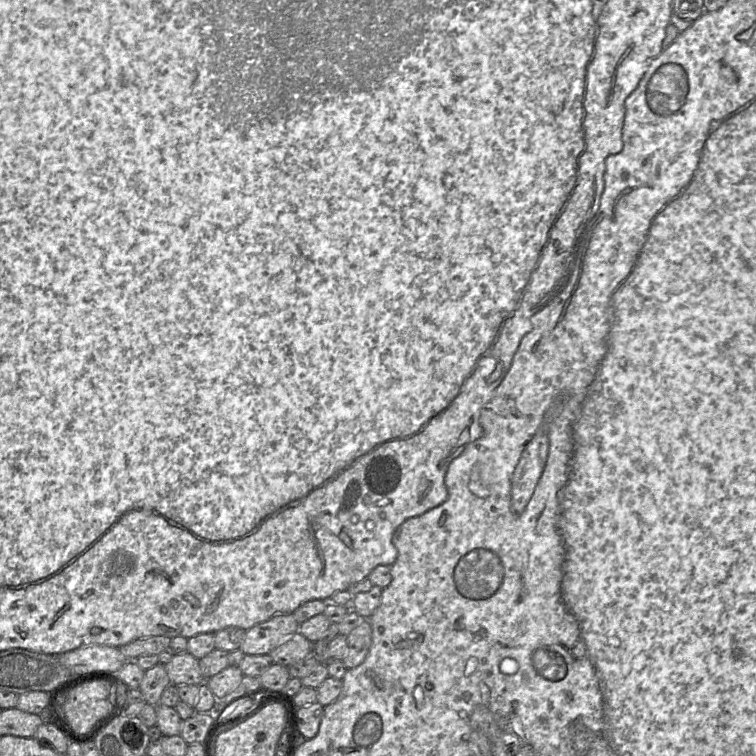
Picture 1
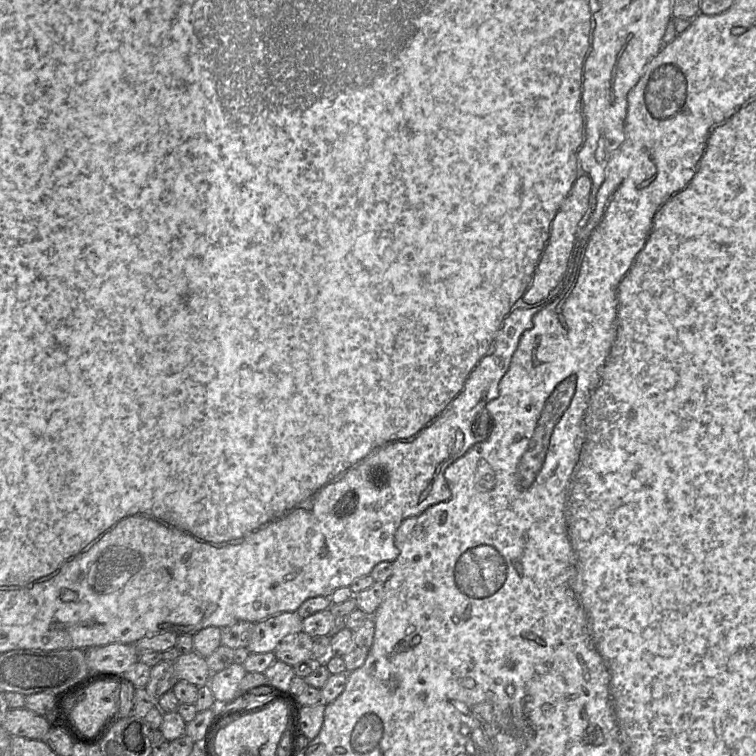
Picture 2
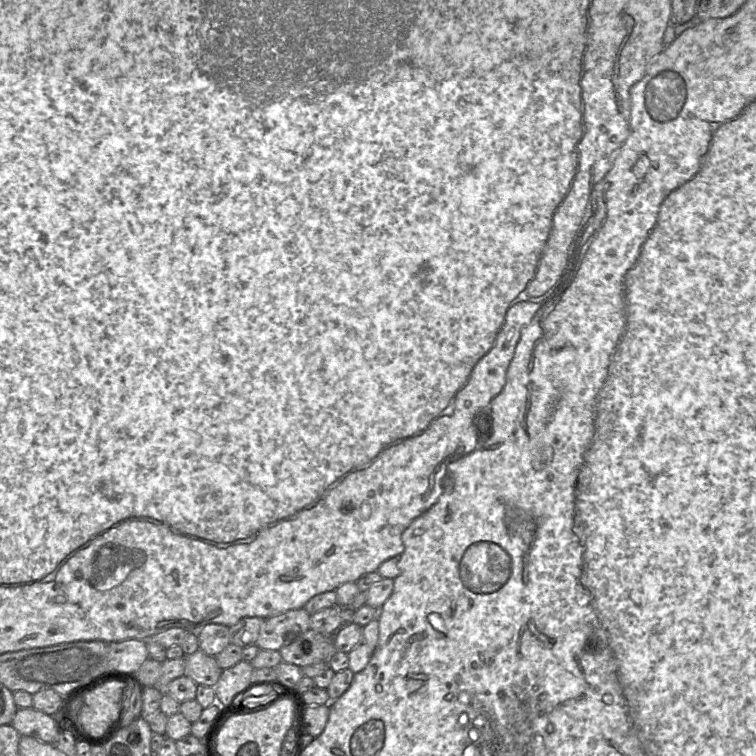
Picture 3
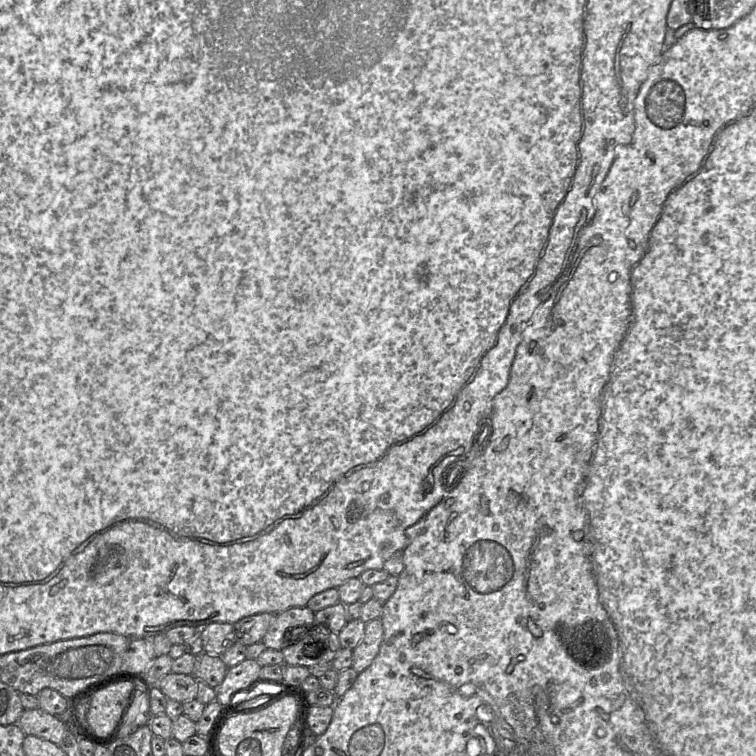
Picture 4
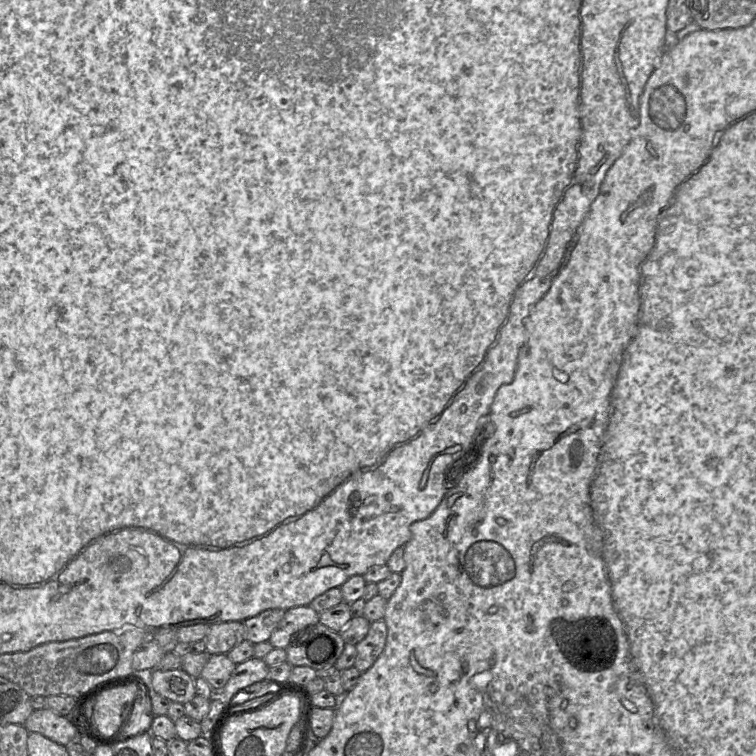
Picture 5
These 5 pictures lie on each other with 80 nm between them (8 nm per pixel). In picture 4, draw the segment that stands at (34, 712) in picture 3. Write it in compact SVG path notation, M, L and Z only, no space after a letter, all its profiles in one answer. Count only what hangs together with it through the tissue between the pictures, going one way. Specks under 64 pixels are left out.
M40 708L25 709L15 724L22 729L25 735L37 736L57 745L69 733L62 721Z

